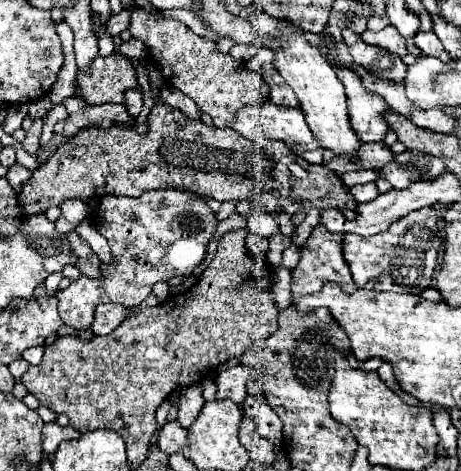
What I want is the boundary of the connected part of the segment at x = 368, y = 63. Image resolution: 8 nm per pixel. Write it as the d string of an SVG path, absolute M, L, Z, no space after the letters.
M346 28L342 34L344 34L344 42L348 44L348 50L352 54L352 60L358 66L362 66L368 72L372 72L380 78L386 78L386 80L394 80L394 82L404 80L406 64L398 56L394 56L378 46L370 46L370 44L362 42L360 34L352 32L350 28Z

